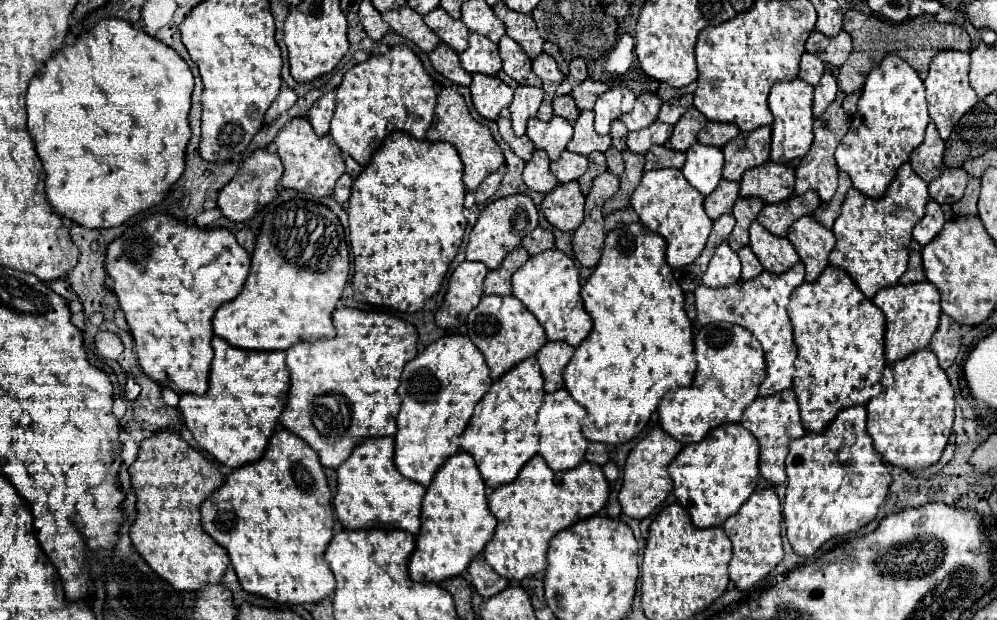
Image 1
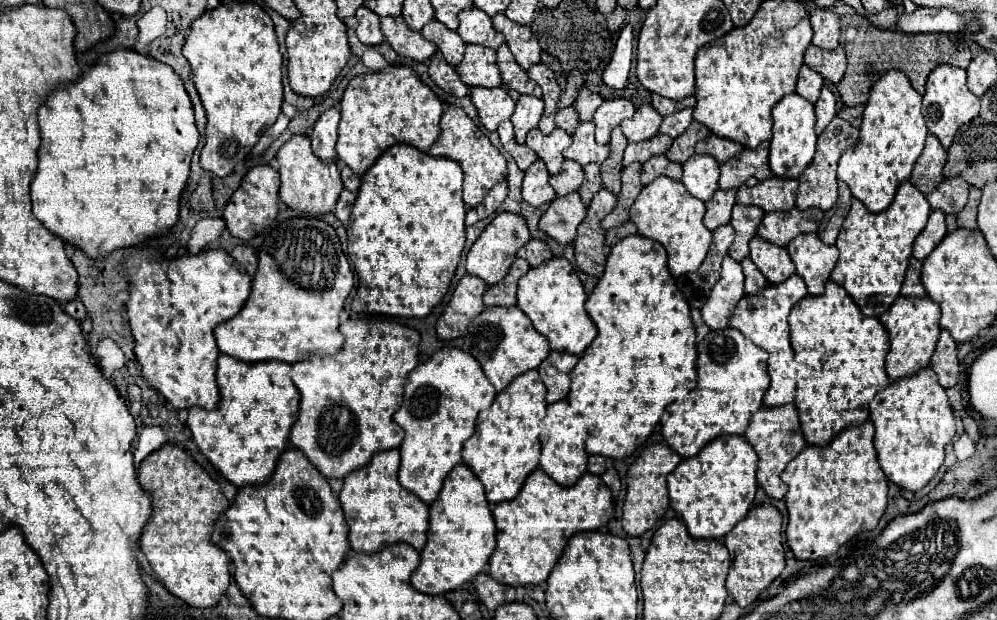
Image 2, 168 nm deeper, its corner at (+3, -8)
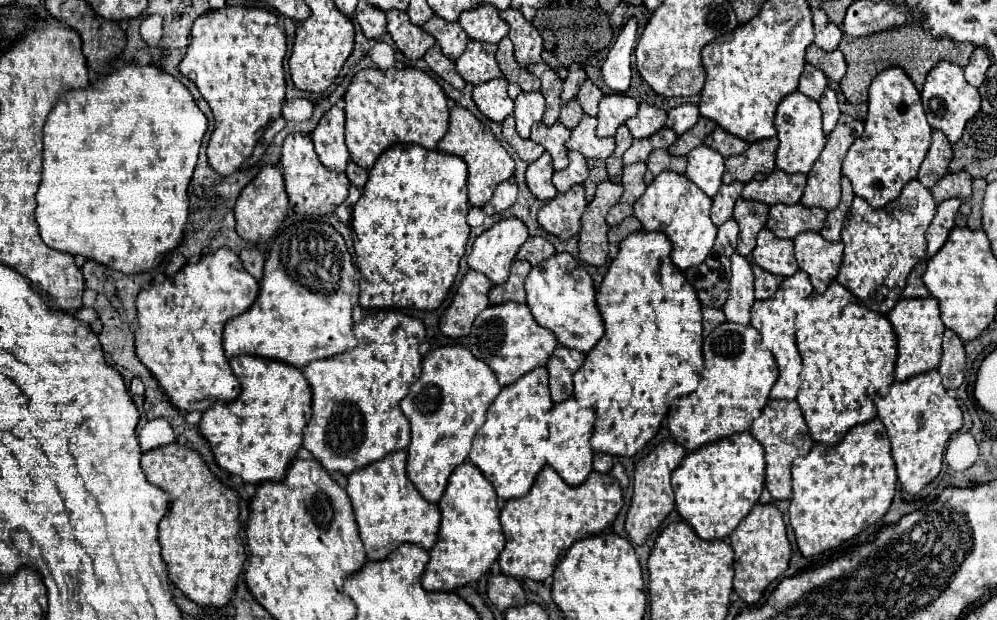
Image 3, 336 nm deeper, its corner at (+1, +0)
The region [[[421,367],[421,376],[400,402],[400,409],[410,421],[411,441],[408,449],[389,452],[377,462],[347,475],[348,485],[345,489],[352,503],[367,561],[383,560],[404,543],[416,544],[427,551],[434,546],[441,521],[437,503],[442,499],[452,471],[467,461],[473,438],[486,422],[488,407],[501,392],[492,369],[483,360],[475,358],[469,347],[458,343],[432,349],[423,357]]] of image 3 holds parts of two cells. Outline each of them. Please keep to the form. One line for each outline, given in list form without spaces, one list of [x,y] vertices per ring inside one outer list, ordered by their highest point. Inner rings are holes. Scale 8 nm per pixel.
[[[458,343],[432,349],[423,357],[421,367],[421,376],[400,402],[411,427],[405,472],[420,495],[437,504],[452,471],[467,461],[473,438],[486,422],[488,407],[500,395],[501,387],[492,369]]]
[[[407,449],[396,450],[395,452],[389,452],[377,462],[367,464],[366,467],[358,468],[355,472],[347,475],[348,485],[346,485],[345,489],[352,503],[367,561],[383,560],[383,558],[387,558],[392,551],[395,551],[395,549],[398,549],[404,543],[416,544],[420,548],[429,551],[437,540],[441,521],[440,508],[438,508],[437,504],[425,500],[420,495],[420,492],[416,490],[416,487],[408,479],[408,475],[405,472],[406,462]]]

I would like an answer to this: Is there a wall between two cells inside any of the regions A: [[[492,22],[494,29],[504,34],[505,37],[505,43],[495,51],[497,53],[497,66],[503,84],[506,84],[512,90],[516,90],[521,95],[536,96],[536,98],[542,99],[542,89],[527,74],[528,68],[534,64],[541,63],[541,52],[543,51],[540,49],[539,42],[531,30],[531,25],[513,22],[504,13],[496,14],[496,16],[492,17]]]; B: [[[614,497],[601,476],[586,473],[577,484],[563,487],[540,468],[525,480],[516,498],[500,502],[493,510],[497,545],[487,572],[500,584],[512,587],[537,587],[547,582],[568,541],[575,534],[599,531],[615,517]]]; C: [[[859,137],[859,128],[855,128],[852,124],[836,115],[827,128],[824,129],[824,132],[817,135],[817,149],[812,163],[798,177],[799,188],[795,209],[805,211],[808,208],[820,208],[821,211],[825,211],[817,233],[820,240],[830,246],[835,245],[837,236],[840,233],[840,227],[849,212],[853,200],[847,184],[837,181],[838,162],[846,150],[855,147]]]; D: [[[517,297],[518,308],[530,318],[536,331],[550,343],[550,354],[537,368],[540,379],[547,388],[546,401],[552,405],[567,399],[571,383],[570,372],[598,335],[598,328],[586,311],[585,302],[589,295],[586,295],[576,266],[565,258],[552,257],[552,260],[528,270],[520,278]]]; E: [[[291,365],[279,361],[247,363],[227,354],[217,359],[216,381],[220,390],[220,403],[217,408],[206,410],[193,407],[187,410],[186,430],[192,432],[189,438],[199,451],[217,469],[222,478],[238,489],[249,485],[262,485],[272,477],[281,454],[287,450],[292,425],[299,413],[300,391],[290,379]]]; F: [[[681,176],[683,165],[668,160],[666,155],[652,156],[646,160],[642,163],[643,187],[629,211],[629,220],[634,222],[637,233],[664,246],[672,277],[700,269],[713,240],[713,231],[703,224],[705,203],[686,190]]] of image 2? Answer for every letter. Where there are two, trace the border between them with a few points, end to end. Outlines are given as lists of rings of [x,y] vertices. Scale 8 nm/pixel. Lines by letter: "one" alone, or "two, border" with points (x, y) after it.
A: two, border (505, 43), (515, 61), (526, 71)
B: one
C: two, border (837, 181), (837, 200), (825, 211)
D: two, border (551, 351), (564, 351), (579, 356)
E: one
F: two, border (680, 180), (662, 175), (643, 186)

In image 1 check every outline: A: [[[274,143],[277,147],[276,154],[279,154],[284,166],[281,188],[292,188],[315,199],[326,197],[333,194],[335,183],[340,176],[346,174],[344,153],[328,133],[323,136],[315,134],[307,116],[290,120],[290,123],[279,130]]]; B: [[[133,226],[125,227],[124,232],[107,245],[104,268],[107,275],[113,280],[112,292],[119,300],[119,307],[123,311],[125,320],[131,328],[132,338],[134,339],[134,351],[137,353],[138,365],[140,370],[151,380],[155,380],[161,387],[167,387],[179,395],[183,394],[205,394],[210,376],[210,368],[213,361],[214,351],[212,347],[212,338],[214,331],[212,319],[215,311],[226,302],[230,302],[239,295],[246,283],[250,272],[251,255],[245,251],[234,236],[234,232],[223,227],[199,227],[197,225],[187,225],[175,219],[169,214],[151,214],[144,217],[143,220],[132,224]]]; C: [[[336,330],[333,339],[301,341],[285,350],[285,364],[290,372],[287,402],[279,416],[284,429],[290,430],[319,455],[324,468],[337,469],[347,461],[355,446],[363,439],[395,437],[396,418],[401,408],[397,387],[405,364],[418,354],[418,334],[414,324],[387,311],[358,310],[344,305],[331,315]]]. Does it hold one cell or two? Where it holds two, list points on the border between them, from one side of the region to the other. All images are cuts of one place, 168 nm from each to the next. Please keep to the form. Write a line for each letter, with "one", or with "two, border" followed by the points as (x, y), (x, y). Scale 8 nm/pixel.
A: one
B: one
C: one

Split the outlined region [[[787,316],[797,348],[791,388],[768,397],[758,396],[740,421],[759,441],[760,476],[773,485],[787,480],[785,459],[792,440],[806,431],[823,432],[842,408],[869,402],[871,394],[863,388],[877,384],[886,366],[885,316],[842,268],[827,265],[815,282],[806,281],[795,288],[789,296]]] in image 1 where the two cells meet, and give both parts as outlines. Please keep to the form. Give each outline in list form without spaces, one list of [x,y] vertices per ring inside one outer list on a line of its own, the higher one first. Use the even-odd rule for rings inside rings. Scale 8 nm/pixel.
[[[827,265],[815,282],[805,282],[789,296],[787,316],[793,326],[793,342],[797,356],[793,362],[791,388],[799,403],[801,423],[806,431],[823,432],[831,420],[842,411],[855,404],[865,405],[871,394],[863,388],[879,382],[885,369],[884,355],[885,316],[883,312],[859,291],[859,287],[842,268]]]
[[[782,390],[782,392],[768,397],[758,396],[743,412],[740,424],[759,441],[758,467],[760,476],[773,485],[786,482],[785,459],[789,444],[792,440],[801,438],[806,433],[801,423],[799,403],[793,390]]]

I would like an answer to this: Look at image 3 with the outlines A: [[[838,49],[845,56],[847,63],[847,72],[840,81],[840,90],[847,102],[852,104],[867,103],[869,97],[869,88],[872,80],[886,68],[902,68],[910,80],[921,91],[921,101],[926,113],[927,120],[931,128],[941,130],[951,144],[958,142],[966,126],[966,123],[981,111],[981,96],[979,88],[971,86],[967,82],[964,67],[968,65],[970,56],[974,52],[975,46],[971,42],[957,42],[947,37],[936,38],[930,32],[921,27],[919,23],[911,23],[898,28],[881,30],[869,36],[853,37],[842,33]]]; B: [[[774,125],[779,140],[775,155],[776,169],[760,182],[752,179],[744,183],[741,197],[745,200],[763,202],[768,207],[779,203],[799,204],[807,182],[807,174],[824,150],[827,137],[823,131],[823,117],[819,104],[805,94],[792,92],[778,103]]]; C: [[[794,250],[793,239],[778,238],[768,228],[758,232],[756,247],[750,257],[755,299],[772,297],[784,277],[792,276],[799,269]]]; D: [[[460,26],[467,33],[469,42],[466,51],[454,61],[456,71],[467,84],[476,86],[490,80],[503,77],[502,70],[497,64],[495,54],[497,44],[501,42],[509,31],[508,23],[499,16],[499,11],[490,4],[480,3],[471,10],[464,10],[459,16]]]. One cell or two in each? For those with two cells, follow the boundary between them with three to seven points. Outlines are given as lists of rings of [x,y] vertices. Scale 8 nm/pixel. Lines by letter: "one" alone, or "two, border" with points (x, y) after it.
A: two, border (963, 67), (958, 63), (941, 60), (926, 75), (921, 91)
B: two, border (776, 169), (781, 169), (788, 173), (801, 172), (806, 175)
C: two, border (751, 261), (755, 261), (771, 273), (784, 276)
D: two, border (469, 39), (480, 39), (496, 45)

